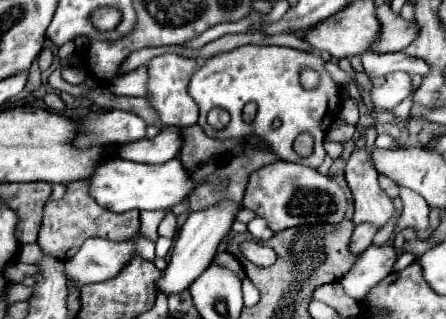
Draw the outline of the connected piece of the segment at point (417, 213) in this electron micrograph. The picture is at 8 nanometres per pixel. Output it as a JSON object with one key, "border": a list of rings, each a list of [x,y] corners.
{"border":[[[400,188],[400,198],[404,202],[404,212],[400,216],[400,220],[397,221],[396,227],[390,237],[390,242],[394,243],[396,235],[402,228],[414,228],[414,230],[420,230],[420,232],[426,232],[430,228],[430,222],[428,222],[428,210],[430,206],[426,204],[426,200],[408,190],[408,188]]]}

